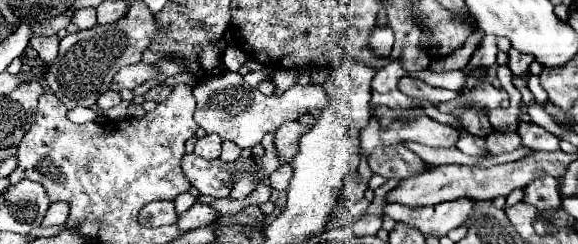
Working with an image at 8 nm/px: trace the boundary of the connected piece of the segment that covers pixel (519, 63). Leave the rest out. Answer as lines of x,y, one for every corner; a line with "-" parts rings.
517,50
509,52
509,69
515,77
527,72
531,62
533,62
533,56
529,56
529,54
523,54
523,52
517,52

